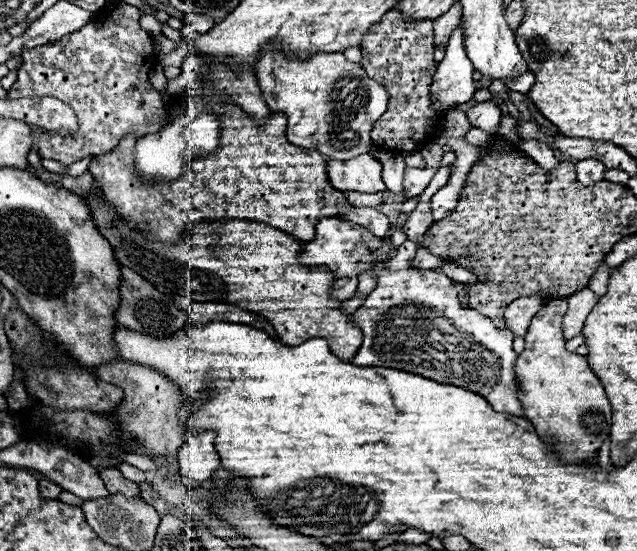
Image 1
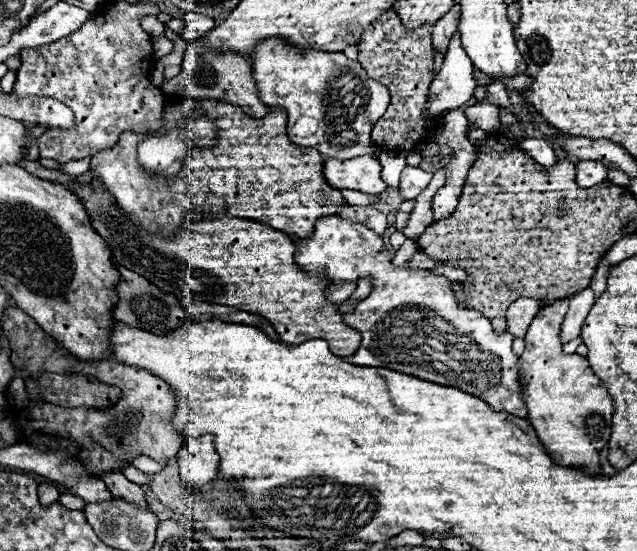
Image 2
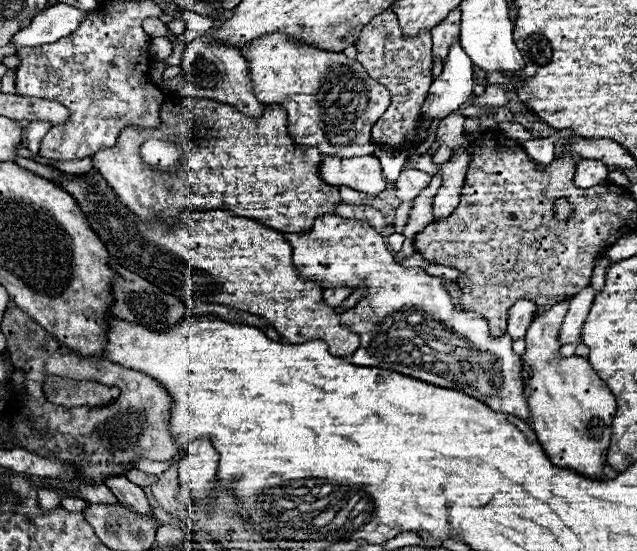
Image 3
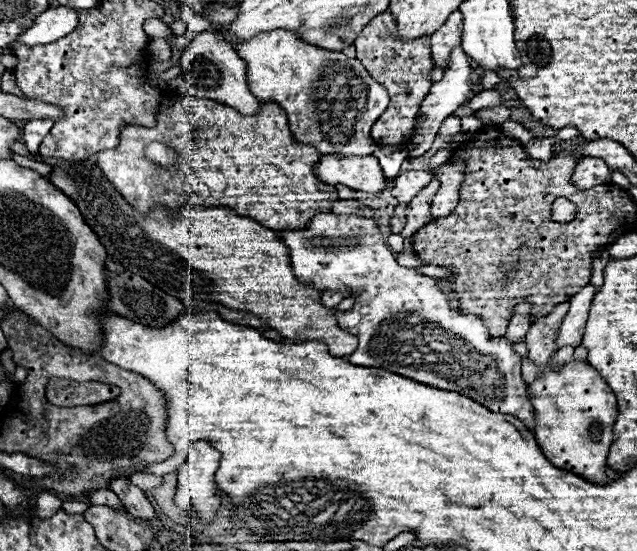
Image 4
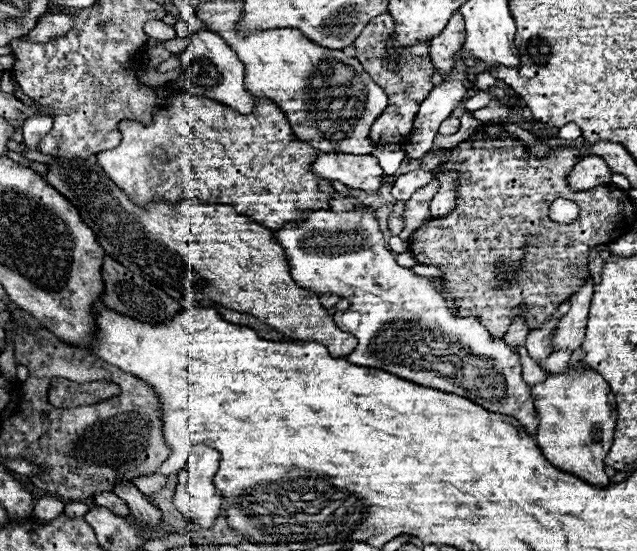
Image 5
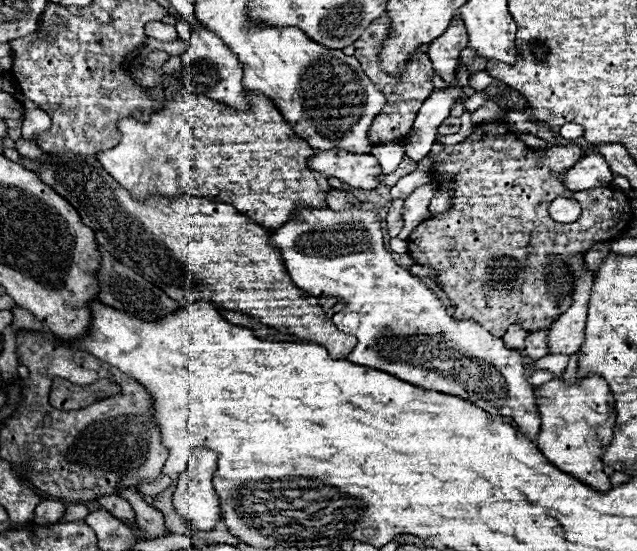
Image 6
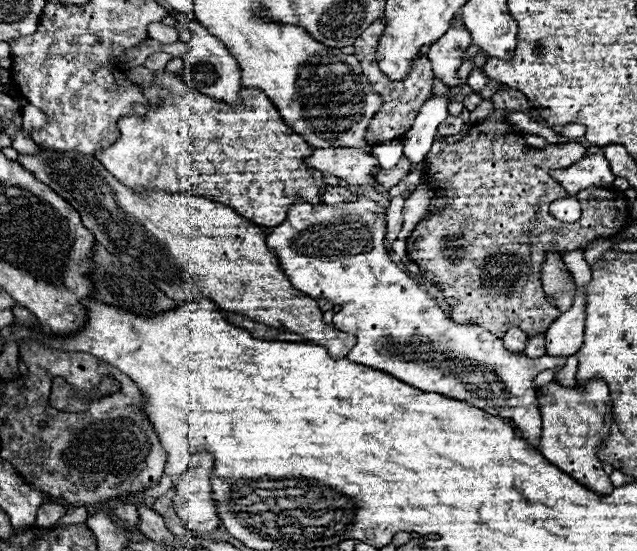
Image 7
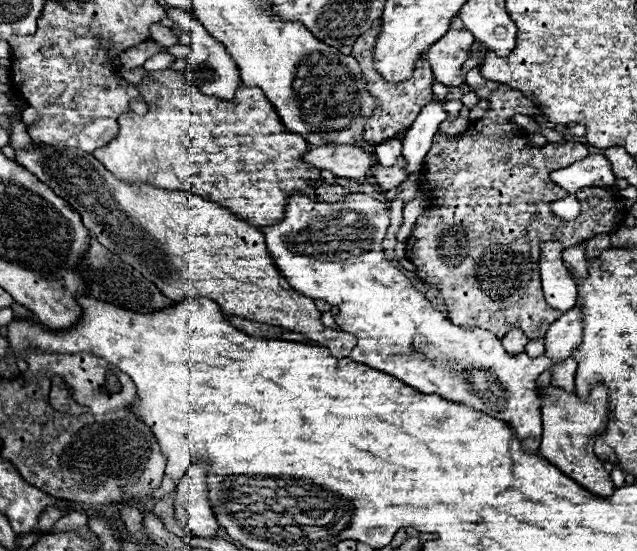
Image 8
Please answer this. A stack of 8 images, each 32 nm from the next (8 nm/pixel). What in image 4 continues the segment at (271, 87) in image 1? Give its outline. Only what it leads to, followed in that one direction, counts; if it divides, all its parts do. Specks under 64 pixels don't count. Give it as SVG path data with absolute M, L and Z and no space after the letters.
M272 30L252 36L250 40L238 40L226 34L226 40L234 46L238 56L246 62L246 78L250 92L260 102L276 102L280 104L290 120L292 136L298 142L310 144L318 148L320 154L342 154L342 156L368 156L374 152L376 144L370 138L370 128L378 116L388 108L390 96L386 88L370 78L364 66L356 58L348 58L336 50L324 50L308 44L296 32L288 30Z

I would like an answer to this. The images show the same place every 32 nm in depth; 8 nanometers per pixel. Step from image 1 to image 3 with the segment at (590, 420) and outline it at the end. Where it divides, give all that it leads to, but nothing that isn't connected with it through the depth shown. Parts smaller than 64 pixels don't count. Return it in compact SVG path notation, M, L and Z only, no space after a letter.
M568 302L554 304L548 312L540 314L532 322L532 326L528 328L528 334L524 338L526 340L526 354L522 356L522 362L532 366L532 380L526 382L526 398L528 398L532 420L534 420L532 428L536 432L538 442L542 444L546 456L554 464L574 470L574 472L580 472L580 474L588 476L590 480L606 480L602 470L604 470L606 452L608 452L610 438L612 438L612 420L616 416L616 398L610 392L610 388L606 386L606 382L594 372L594 368L588 364L586 358L572 356L572 358L560 360L560 356L558 356L558 350L560 350L558 330L560 330L560 324L562 324L566 312L568 312Z

